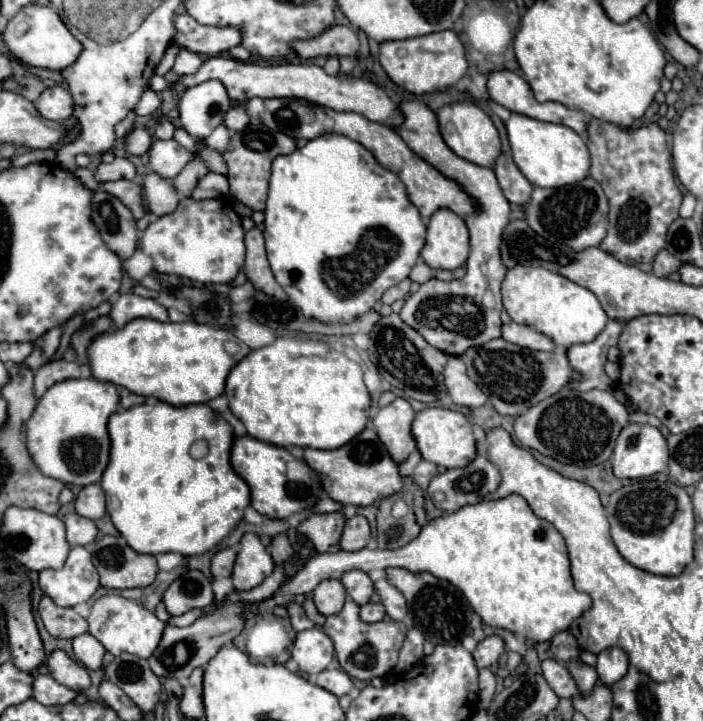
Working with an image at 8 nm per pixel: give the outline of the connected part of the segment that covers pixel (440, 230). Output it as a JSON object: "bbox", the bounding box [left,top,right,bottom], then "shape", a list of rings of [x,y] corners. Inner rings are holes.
{"bbox":[422,208,470,270],"shape":[[[448,208],[438,210],[428,222],[422,258],[434,270],[454,270],[466,264],[470,254],[470,234],[466,222]]]}

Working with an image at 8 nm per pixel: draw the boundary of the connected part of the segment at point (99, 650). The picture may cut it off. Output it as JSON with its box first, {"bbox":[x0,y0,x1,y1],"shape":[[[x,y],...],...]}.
{"bbox":[72,634,106,670],"shape":[[[90,634],[76,636],[72,640],[72,644],[74,644],[74,656],[78,662],[82,662],[90,670],[102,668],[102,658],[104,658],[106,650],[94,636],[90,636]]]}

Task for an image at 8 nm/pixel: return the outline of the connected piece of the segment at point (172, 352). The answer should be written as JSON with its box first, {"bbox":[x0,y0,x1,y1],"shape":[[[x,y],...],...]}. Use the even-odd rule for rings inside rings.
{"bbox":[90,318,238,406],"shape":[[[136,318],[124,328],[104,332],[90,348],[90,368],[96,380],[124,386],[144,398],[156,398],[172,406],[206,404],[224,394],[224,382],[238,358],[226,354],[224,342],[236,336],[224,328],[212,328],[194,320],[172,324]]]}

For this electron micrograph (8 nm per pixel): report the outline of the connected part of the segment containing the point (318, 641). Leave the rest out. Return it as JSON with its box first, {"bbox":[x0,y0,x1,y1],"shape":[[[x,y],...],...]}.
{"bbox":[292,628,334,674],"shape":[[[316,628],[304,630],[296,636],[292,658],[296,660],[302,672],[318,674],[326,670],[334,658],[332,640],[328,640],[328,636],[322,630],[316,630]]]}

